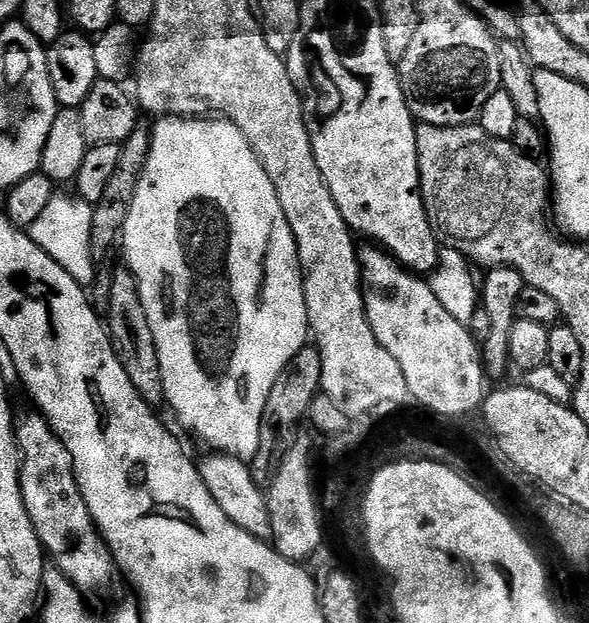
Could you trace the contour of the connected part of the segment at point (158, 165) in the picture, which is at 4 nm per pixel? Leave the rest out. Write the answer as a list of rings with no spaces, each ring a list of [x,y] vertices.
[[[171,115],[161,117],[151,127],[153,140],[147,165],[141,174],[139,185],[135,189],[135,201],[131,201],[131,213],[127,213],[123,232],[127,270],[137,282],[139,297],[147,313],[147,325],[151,325],[151,337],[155,337],[155,349],[159,351],[159,369],[163,377],[165,403],[177,414],[177,419],[197,439],[206,443],[206,448],[217,453],[234,455],[237,459],[251,461],[261,450],[261,422],[267,409],[267,396],[271,394],[271,385],[275,377],[307,345],[311,332],[309,314],[305,300],[305,278],[301,276],[301,262],[295,245],[295,233],[287,225],[283,205],[279,205],[279,193],[267,177],[267,169],[255,157],[247,137],[230,119],[220,117],[182,117]]]

